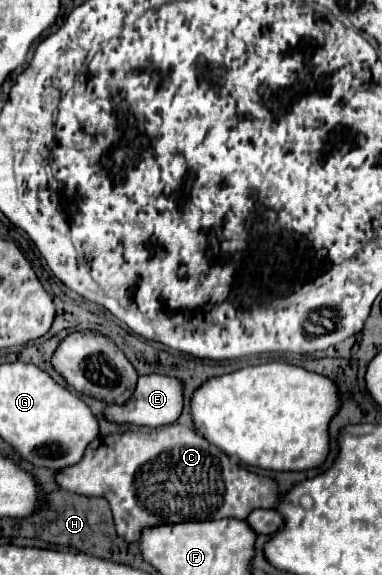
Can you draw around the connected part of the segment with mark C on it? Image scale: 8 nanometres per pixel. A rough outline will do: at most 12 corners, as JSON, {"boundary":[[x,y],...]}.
{"boundary":[[192,427],[98,437],[56,477],[116,531],[280,503]]}

